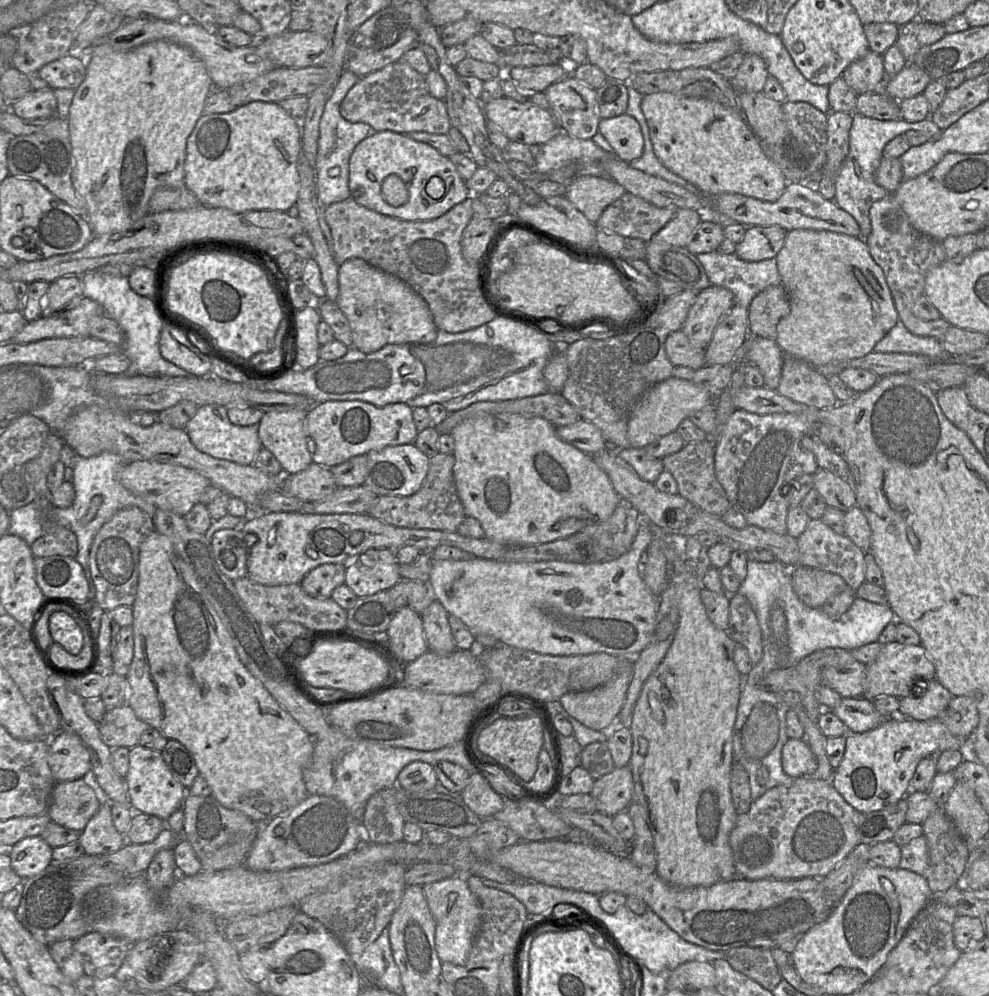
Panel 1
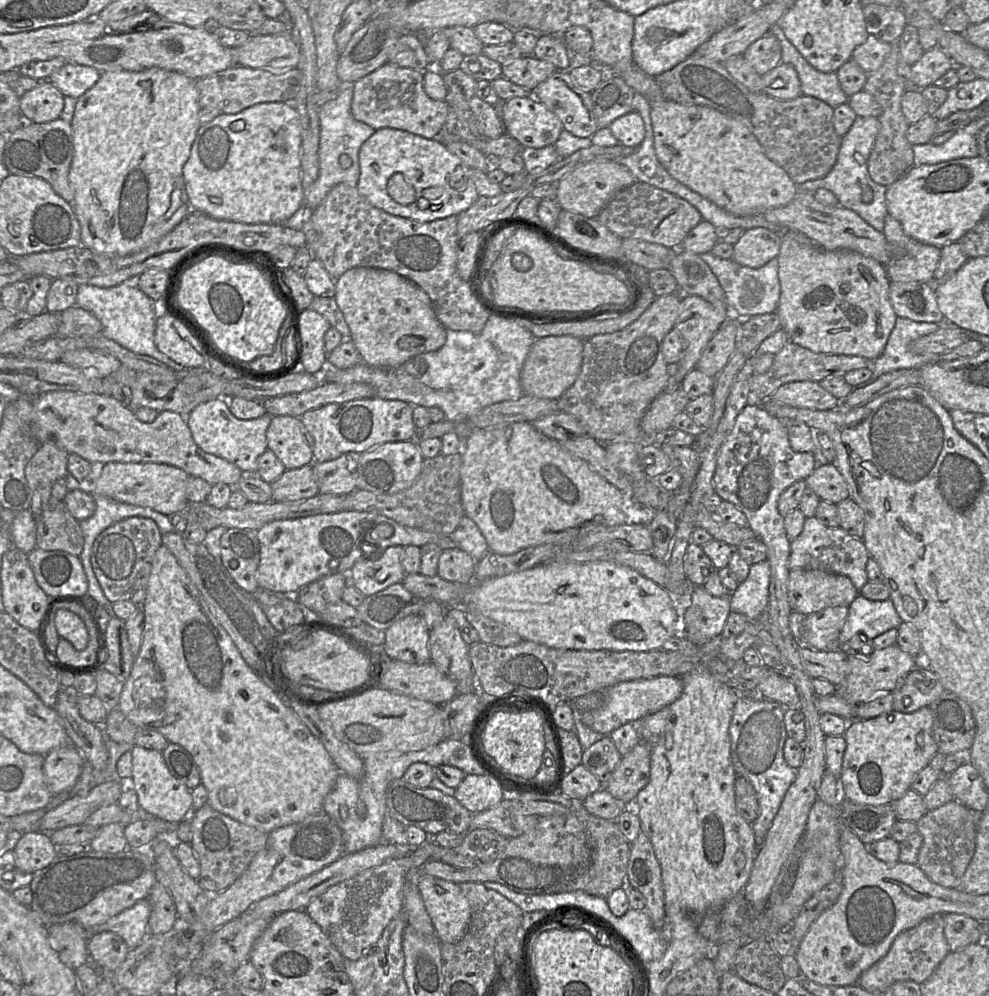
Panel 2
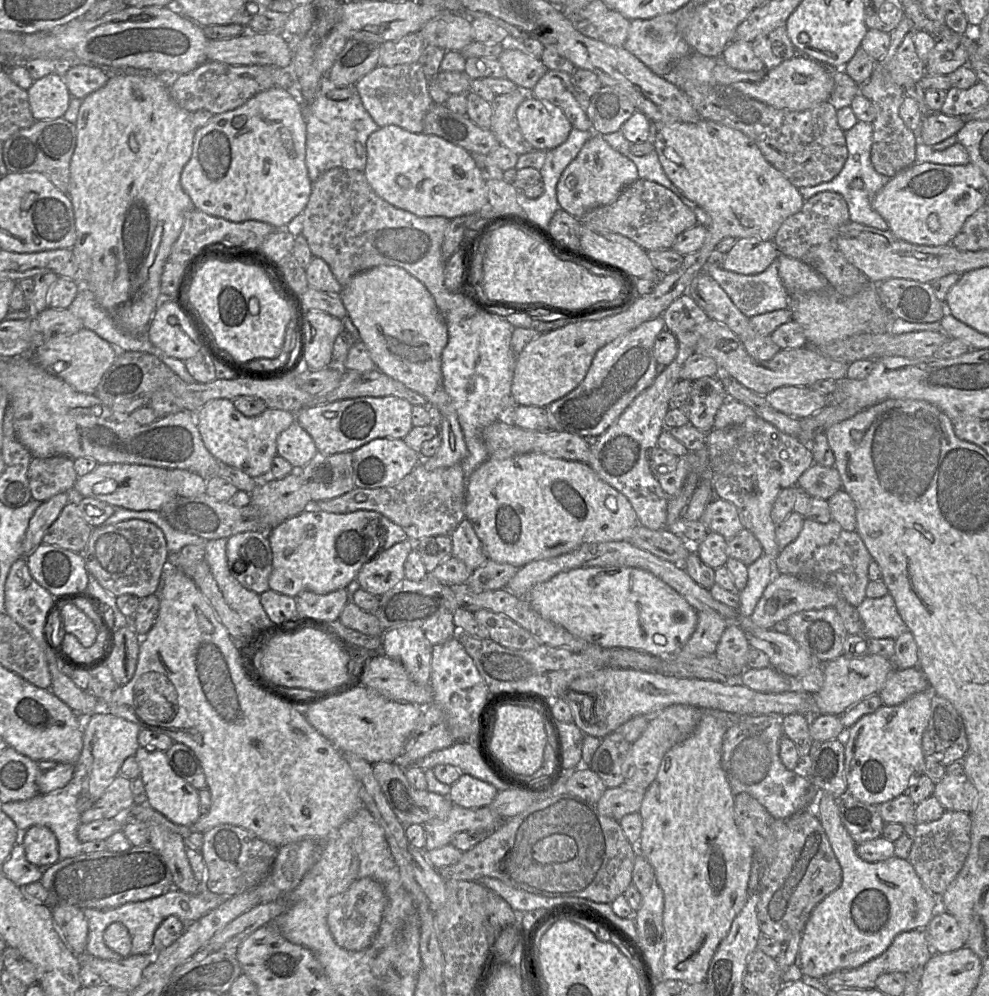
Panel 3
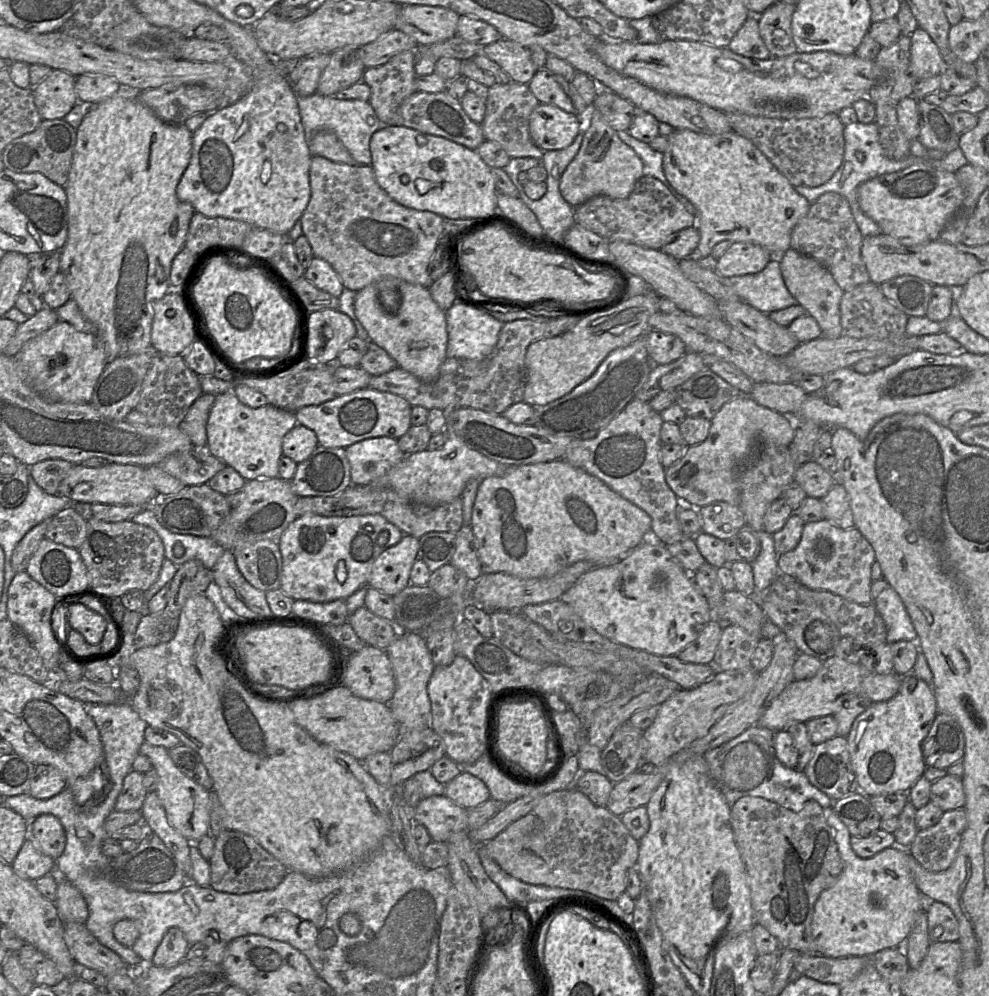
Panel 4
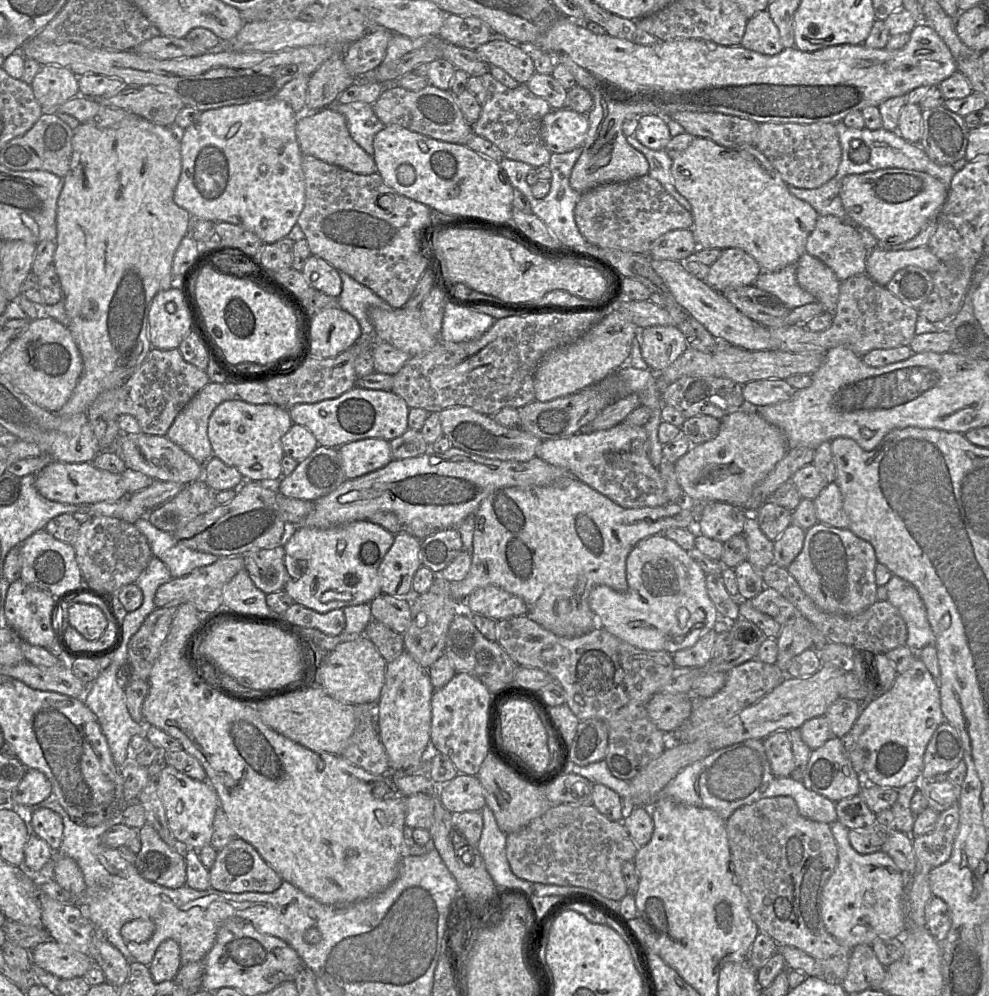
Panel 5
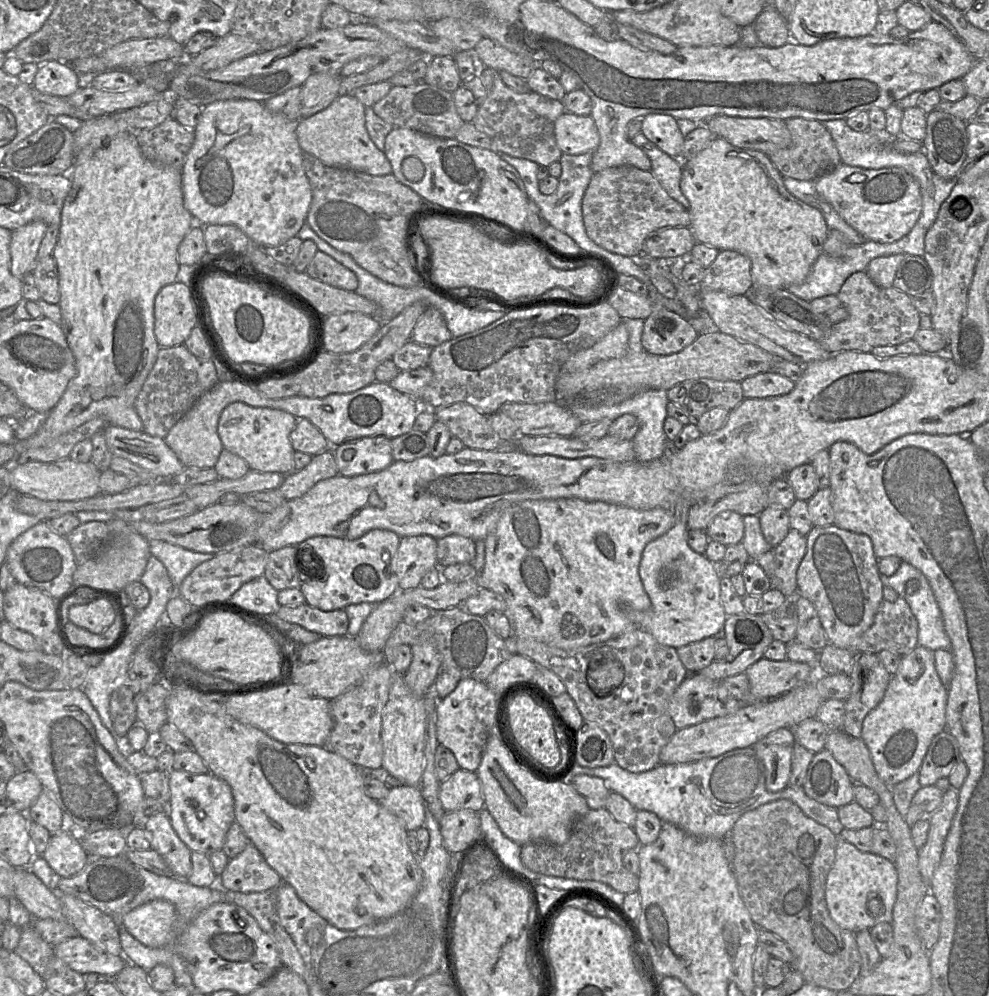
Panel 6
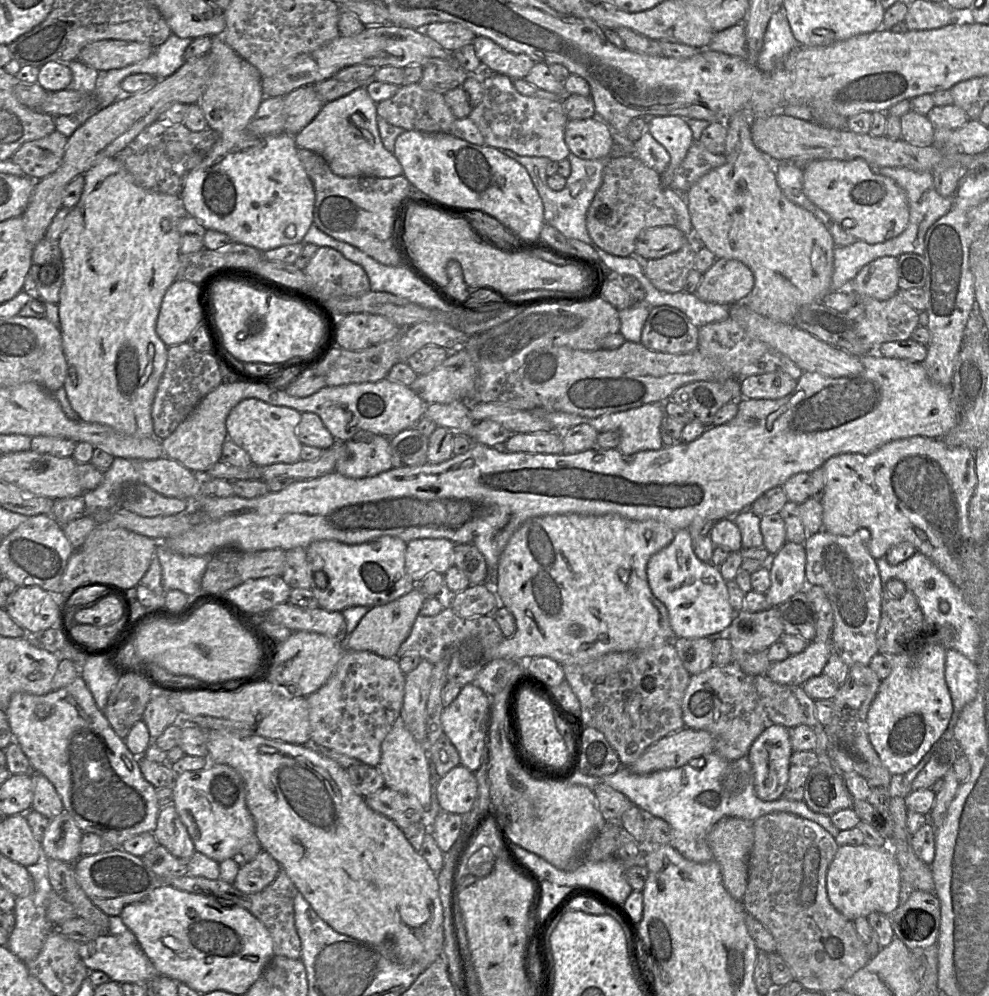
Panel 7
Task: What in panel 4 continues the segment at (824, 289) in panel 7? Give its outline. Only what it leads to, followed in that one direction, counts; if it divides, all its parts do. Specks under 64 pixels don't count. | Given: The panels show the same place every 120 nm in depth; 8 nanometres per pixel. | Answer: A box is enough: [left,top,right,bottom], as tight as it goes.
[663,129,810,257]

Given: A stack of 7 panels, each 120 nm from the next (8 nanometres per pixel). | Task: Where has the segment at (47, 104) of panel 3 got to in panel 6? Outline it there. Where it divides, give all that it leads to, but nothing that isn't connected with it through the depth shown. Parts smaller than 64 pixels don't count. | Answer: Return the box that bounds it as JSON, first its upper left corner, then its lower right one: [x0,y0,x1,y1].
[32,60,81,98]

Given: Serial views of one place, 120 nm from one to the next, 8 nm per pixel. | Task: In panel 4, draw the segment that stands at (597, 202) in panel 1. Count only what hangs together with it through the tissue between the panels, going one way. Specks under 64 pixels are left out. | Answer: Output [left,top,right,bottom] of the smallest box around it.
[559,111,644,207]

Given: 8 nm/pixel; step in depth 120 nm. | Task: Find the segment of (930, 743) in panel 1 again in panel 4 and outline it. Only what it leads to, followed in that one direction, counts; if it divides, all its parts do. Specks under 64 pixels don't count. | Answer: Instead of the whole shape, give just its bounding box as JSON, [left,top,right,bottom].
[846,672,938,797]

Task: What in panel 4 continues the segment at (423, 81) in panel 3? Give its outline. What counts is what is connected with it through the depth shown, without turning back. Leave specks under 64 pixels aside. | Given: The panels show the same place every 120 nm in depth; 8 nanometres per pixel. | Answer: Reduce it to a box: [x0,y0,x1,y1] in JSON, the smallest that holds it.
[362,50,416,126]

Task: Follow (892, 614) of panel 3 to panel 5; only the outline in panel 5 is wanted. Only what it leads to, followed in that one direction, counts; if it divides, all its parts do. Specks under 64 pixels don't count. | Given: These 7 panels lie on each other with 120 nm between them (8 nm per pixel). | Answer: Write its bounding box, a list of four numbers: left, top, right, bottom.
[884,575,934,652]

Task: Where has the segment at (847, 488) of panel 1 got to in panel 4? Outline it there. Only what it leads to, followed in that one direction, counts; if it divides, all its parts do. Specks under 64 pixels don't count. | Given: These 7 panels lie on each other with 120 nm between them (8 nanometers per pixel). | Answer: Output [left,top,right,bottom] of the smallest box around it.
[794,460,836,499]

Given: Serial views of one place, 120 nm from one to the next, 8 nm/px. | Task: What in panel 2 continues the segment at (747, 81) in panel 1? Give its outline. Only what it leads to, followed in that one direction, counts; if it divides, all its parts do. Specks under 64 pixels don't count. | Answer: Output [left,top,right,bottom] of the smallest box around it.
[742,31,781,76]

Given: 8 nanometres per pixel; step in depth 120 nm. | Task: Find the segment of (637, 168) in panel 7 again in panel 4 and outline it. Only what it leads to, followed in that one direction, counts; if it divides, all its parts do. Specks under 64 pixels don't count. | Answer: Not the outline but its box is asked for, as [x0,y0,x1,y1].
[574,176,697,250]

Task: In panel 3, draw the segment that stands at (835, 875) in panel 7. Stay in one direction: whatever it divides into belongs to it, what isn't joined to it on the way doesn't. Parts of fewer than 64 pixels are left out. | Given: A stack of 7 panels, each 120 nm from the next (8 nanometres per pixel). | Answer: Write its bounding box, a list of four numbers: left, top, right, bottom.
[798,793,940,979]

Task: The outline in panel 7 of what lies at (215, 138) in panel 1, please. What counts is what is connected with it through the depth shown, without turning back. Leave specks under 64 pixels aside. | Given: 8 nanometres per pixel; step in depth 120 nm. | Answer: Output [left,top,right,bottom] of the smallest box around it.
[181,35,315,252]

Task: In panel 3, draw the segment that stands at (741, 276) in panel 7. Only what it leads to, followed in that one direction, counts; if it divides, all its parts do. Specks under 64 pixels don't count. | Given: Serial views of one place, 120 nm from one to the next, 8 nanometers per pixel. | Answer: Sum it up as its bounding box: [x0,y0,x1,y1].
[722,237,780,275]

